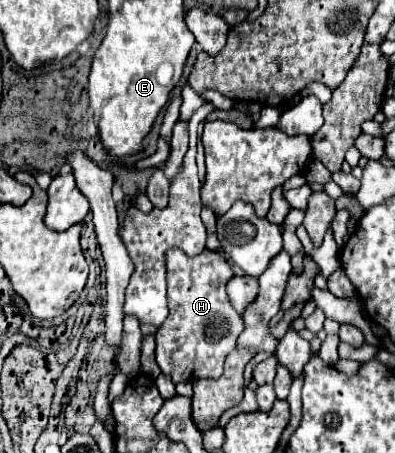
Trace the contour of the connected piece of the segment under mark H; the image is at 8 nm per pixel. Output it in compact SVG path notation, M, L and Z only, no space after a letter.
M169 249L165 253L165 265L169 317L155 333L157 365L173 383L197 381L201 377L217 379L223 373L225 357L237 347L237 337L245 327L225 291L233 269L219 251L209 249L197 257L185 255L181 249Z

